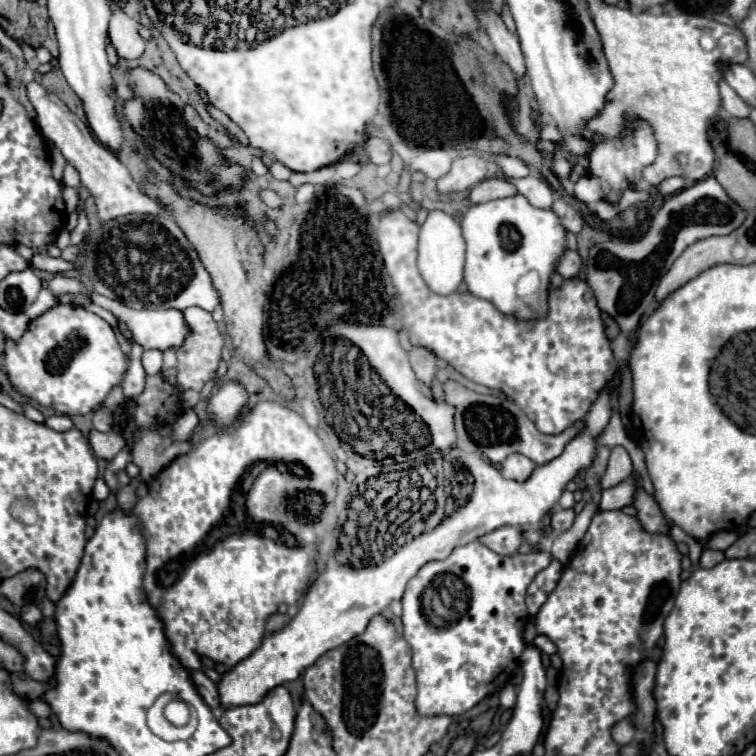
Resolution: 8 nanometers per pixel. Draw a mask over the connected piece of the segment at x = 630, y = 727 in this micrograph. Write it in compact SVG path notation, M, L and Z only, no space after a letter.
M625 718L625 720L621 720L621 722L617 722L617 724L613 726L611 734L613 734L613 740L615 740L619 746L625 746L625 744L629 744L629 742L633 740L633 736L635 736L635 722L633 722L631 718Z

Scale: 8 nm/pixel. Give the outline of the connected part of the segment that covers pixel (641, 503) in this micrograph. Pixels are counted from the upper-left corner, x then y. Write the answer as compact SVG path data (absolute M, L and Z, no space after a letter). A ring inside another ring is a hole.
M639 488L633 506L637 508L637 518L641 520L645 530L649 530L649 532L667 532L669 530L661 508L643 488Z

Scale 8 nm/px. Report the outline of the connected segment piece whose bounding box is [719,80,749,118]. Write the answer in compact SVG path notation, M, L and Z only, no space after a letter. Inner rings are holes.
M721 80L719 82L719 92L721 92L721 108L735 118L747 118L749 116L749 106L735 94L735 90Z

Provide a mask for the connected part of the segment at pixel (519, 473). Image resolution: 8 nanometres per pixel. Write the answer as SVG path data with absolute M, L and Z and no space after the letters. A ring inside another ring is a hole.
M511 454L505 458L505 462L501 464L501 474L509 480L517 480L517 482L523 482L529 478L529 474L533 472L535 468L535 462L529 460L527 456L521 456L521 454Z

